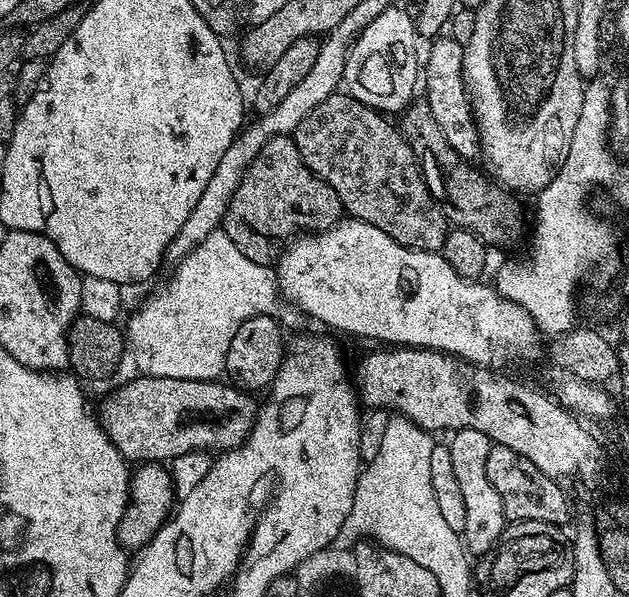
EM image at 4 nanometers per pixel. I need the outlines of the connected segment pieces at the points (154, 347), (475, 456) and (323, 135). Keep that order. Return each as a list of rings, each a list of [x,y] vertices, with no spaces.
[[[222,230],[211,232],[193,252],[189,252],[183,260],[179,261],[175,268],[176,273],[169,278],[164,292],[154,293],[129,320],[128,328],[126,327],[126,340],[130,345],[130,356],[136,359],[136,364],[140,367],[139,371],[145,376],[186,378],[187,380],[220,380],[225,375],[226,354],[230,350],[230,342],[234,342],[234,334],[238,334],[238,326],[242,326],[242,322],[255,316],[266,316],[277,311],[275,308],[276,300],[278,301],[278,285],[275,271],[269,265],[250,262],[250,258],[246,258],[246,254],[242,254],[242,250],[238,250],[238,246],[234,246],[234,242],[230,242],[230,238]]]
[[[469,428],[451,433],[447,441],[454,474],[458,478],[458,487],[462,489],[462,502],[466,502],[466,526],[462,539],[465,549],[472,554],[491,553],[506,527],[502,498],[498,498],[498,490],[494,490],[494,486],[490,486],[490,478],[486,478],[486,458],[490,454],[492,445],[492,440],[486,438],[486,434],[478,434],[478,430]]]
[[[337,90],[326,98],[326,102],[318,102],[318,106],[314,106],[314,110],[298,122],[294,133],[298,154],[302,154],[302,162],[306,162],[308,169],[318,178],[326,180],[334,194],[338,194],[349,217],[378,226],[378,230],[390,234],[390,238],[407,248],[417,248],[419,252],[440,252],[450,231],[448,219],[426,186],[414,150],[399,127],[388,120],[391,119],[385,113],[358,102],[347,91]]]

